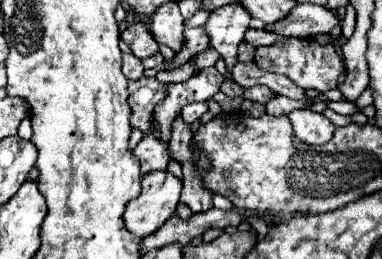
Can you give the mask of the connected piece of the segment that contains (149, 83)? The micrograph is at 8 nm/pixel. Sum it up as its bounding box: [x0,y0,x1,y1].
[128,77,166,135]

